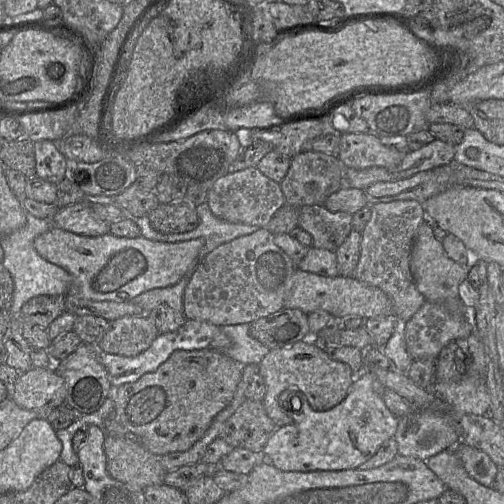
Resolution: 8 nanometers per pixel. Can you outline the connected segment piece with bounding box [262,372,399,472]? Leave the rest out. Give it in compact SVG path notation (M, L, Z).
M369 372L356 375L345 399L329 410L313 410L299 393L291 409L285 409L291 423L277 427L262 450L266 461L282 471L356 469L394 437L399 423L381 397L381 383Z

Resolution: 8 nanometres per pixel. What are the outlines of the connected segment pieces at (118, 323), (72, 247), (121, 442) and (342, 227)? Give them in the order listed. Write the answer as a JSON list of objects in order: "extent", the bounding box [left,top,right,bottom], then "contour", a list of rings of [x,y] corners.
[{"extent":[97,314,159,356],"contour":[[[148,314],[127,315],[111,321],[111,327],[98,343],[97,349],[99,352],[104,353],[136,356],[148,349],[159,334],[157,327]]]},{"extent":[33,226,204,302],"contour":[[[55,226],[35,237],[33,241],[35,250],[42,258],[63,268],[71,275],[71,284],[66,295],[87,300],[117,302],[130,301],[143,292],[172,286],[182,278],[187,278],[201,259],[204,244],[203,238],[167,243],[149,240],[141,235],[137,238],[119,237],[110,232],[92,237],[75,234]]]},{"extent":[103,435,167,493],"contour":[[[106,435],[103,448],[109,475],[135,493],[164,484],[167,471],[160,462],[162,456],[149,452],[136,439]]]},{"extent":[297,205,353,252],"contour":[[[324,205],[305,206],[299,210],[297,226],[311,235],[313,247],[335,252],[353,230],[352,214],[330,211]]]}]

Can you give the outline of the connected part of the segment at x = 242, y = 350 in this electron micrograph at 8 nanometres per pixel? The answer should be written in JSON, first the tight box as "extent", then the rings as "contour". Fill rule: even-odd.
{"extent":[219,324,270,367],"contour":[[[249,324],[219,326],[230,338],[232,345],[225,353],[243,367],[259,364],[270,349],[253,338],[249,333]]]}

